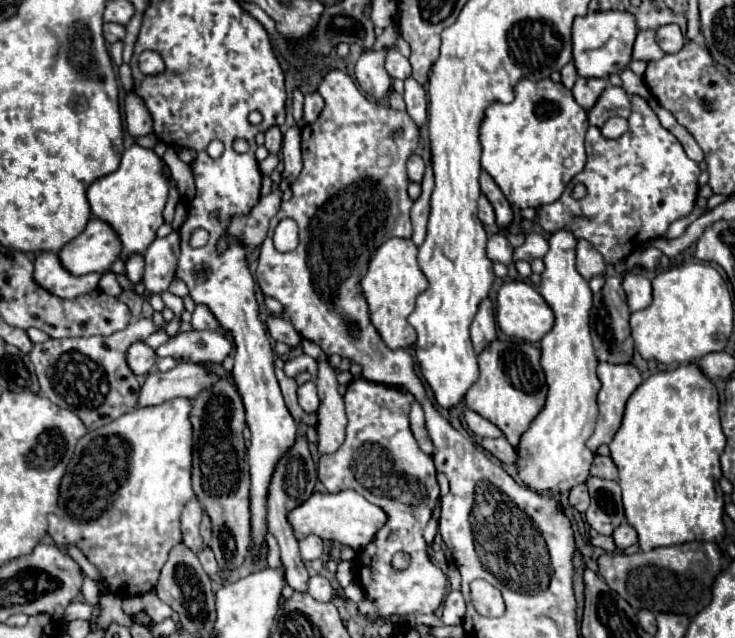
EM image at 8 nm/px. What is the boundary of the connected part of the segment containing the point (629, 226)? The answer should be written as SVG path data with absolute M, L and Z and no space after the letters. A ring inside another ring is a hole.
M632 94L630 104L632 104L632 114L628 118L630 126L628 132L616 140L608 140L600 134L600 128L590 126L586 132L588 162L584 170L578 176L574 176L574 180L570 180L558 202L544 204L538 208L538 222L548 234L554 234L558 230L568 230L576 238L592 242L592 246L604 256L606 264L616 264L620 260L626 260L644 242L660 238L672 222L688 216L694 210L698 196L698 174L700 174L698 164L690 160L682 150L680 142L666 128L660 126L656 114L650 110L644 98ZM576 184L586 186L586 196L580 200L572 198L572 190Z

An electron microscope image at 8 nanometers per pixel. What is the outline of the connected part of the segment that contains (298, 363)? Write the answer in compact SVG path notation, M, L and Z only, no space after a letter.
M300 354L300 356L292 358L290 362L286 362L284 372L286 372L288 376L292 376L292 378L294 378L296 374L300 374L300 372L310 372L312 378L316 378L316 376L318 376L318 360L310 358L310 356L306 356L306 354Z

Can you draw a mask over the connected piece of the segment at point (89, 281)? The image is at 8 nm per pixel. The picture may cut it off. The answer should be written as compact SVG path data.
M40 252L34 260L34 282L58 298L76 298L98 288L98 274L74 276L66 272L54 252Z

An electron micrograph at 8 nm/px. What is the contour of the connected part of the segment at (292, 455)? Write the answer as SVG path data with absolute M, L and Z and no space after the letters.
M298 436L294 448L290 448L290 452L286 452L286 456L278 462L278 468L272 476L272 484L270 484L270 492L268 492L268 530L270 534L278 540L278 548L280 548L280 558L286 570L286 582L300 592L306 592L306 580L308 580L308 570L300 558L298 552L298 540L294 536L294 528L288 520L288 512L298 508L300 504L304 504L314 490L314 482L316 482L316 466L314 460L310 456L308 450L308 442L306 438Z

